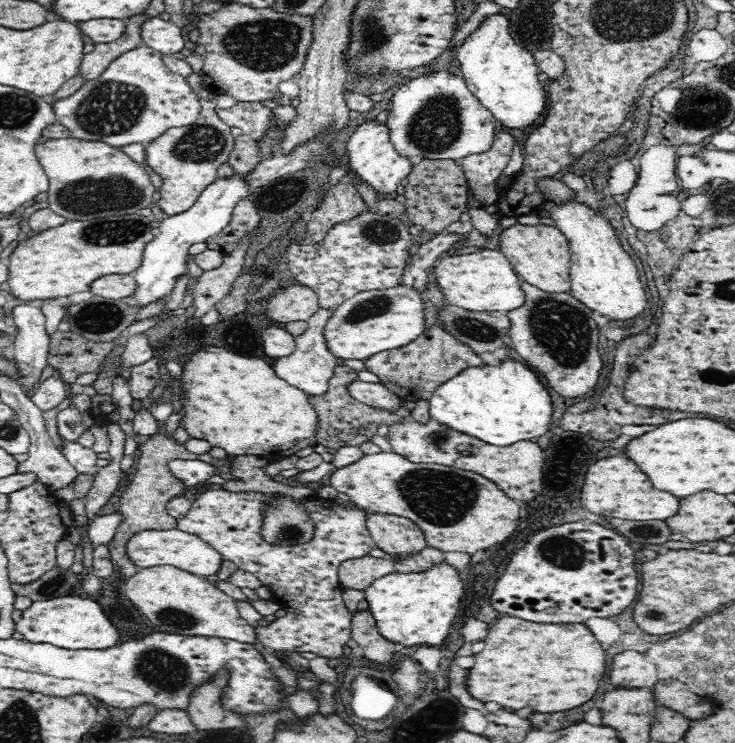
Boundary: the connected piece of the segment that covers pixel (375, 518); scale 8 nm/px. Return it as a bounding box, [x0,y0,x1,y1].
[367,513,426,556]

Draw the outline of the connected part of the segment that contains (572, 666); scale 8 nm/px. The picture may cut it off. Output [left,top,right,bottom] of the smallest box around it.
[468,616,606,712]

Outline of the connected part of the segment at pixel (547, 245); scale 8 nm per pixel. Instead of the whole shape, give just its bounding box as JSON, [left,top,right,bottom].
[499,223,570,293]

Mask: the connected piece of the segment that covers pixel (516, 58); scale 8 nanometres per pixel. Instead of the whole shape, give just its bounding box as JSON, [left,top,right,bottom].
[457,13,547,128]

